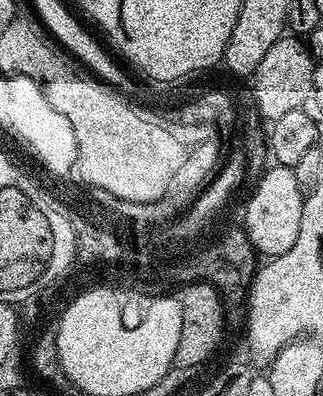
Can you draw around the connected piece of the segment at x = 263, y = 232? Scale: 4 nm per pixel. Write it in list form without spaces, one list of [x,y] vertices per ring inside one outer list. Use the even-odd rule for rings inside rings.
[[[267,167],[264,178],[260,178],[260,186],[253,188],[249,195],[244,231],[255,252],[266,258],[273,258],[292,250],[296,234],[300,234],[300,214],[304,199],[302,187],[300,182],[296,182],[293,168]]]

